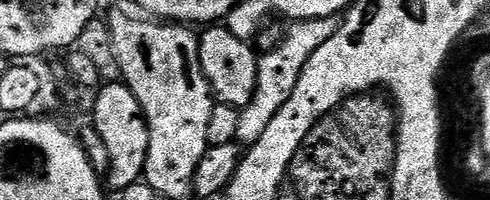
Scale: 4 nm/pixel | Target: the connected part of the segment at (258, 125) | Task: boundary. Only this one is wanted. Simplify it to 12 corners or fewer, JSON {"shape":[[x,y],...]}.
{"shape":[[339,16],[293,21],[259,54],[236,141],[251,147],[294,95]]}

